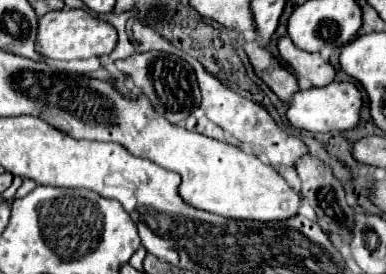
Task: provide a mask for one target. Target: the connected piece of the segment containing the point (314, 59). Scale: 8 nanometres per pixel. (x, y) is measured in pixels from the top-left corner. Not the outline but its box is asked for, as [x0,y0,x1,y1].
[277,36,335,86]

